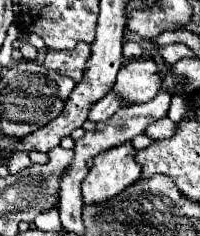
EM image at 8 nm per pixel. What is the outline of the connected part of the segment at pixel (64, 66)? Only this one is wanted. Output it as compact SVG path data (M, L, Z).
M85 41L79 43L73 51L45 49L43 67L63 73L63 75L71 77L75 83L79 83L83 79L83 69L85 69L87 57L91 57L91 45L87 45Z

